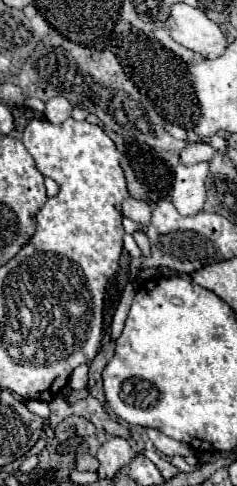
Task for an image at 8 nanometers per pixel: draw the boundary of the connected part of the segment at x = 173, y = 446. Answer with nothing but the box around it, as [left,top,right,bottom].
[147,429,193,457]

